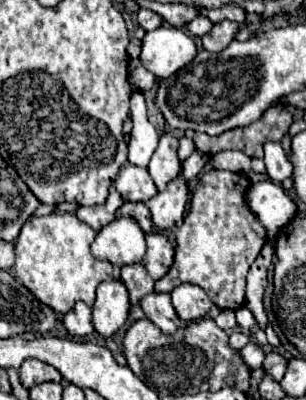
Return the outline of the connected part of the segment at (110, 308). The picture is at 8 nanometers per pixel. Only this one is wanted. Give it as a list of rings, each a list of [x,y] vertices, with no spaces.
[[[121,280],[101,282],[97,286],[97,300],[93,304],[93,324],[101,336],[117,332],[129,314],[129,292]]]

